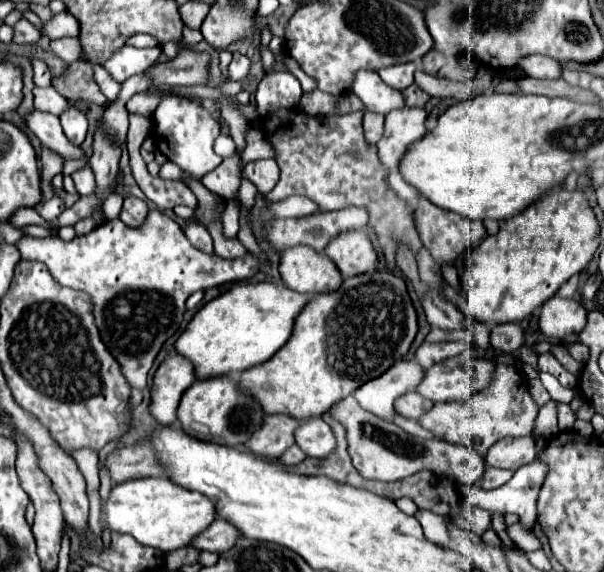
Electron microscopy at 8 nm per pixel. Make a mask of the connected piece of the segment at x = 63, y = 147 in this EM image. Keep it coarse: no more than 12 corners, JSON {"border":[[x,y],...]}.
{"border":[[33,109],[25,115],[31,133],[63,159],[83,149],[63,135],[59,117]]}

